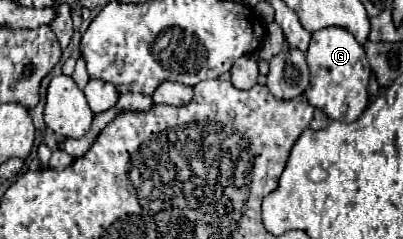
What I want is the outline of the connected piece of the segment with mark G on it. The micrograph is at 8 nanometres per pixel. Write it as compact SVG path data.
M325 27L311 35L307 63L311 71L311 83L305 89L307 101L323 111L329 119L351 123L367 107L367 83L371 77L371 67L365 57L365 49L355 41L355 37L343 27Z

